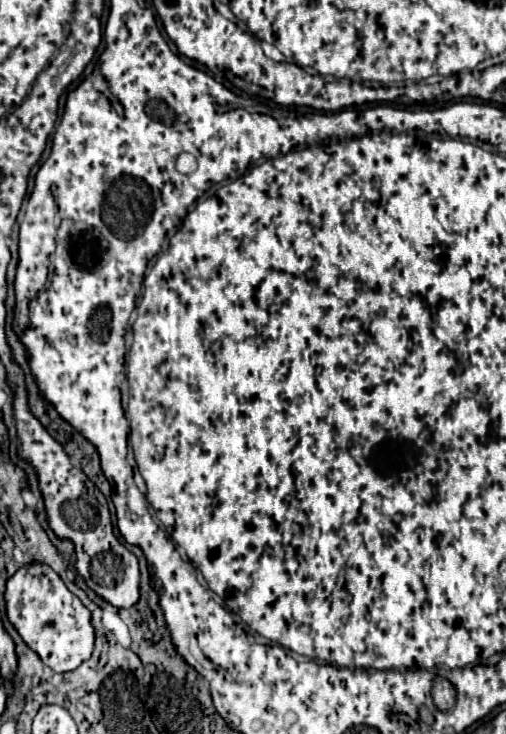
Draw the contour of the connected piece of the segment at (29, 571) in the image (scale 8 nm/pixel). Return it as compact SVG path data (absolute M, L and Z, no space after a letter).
M27 564L19 568L5 590L7 618L23 638L23 642L41 658L45 666L55 672L71 672L85 662L93 652L95 632L89 610L73 596L59 574L47 564Z

